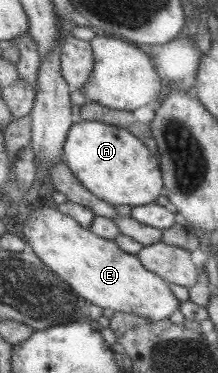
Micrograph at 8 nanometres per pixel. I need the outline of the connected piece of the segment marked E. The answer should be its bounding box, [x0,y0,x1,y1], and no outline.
[22,201,181,321]

